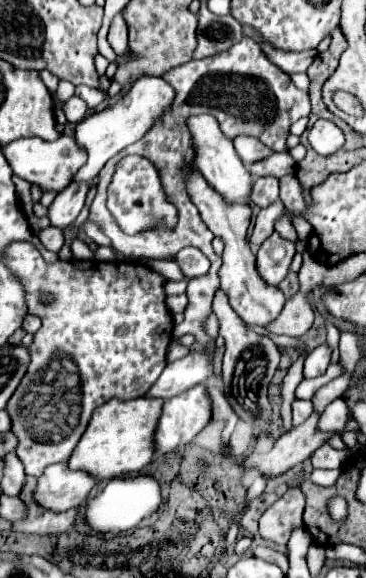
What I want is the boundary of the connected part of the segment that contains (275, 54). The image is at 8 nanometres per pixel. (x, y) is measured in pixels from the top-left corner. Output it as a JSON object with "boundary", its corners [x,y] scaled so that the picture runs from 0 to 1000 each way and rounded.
{"boundary":[[[664,42],[664,62],[697,69],[697,73],[713,80],[713,87],[724,90],[724,97],[730,97],[751,114],[762,114],[773,125],[784,125],[784,128],[833,125],[833,121],[850,114],[855,100],[866,97],[866,87],[839,87],[839,90],[822,90],[822,93],[762,87],[762,83],[740,80],[697,48],[669,45],[669,42]]]}

